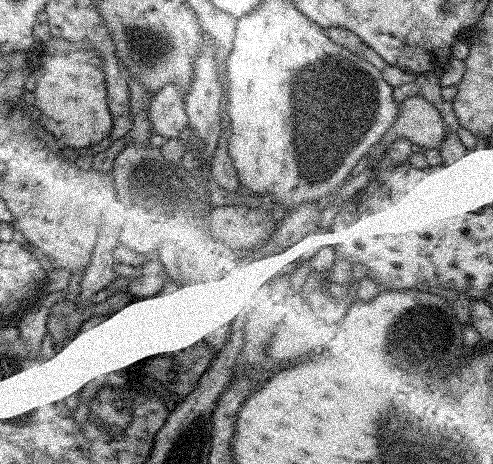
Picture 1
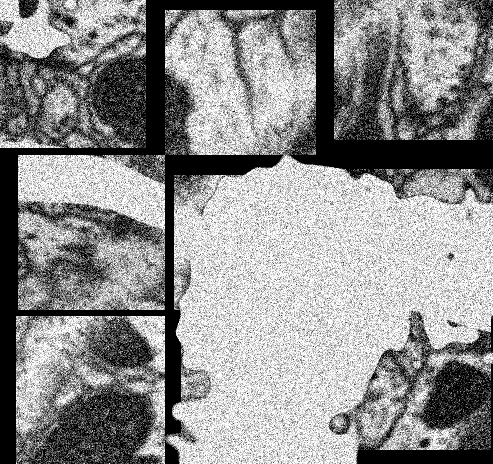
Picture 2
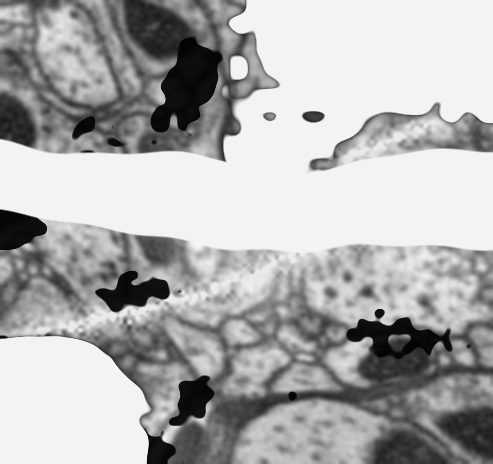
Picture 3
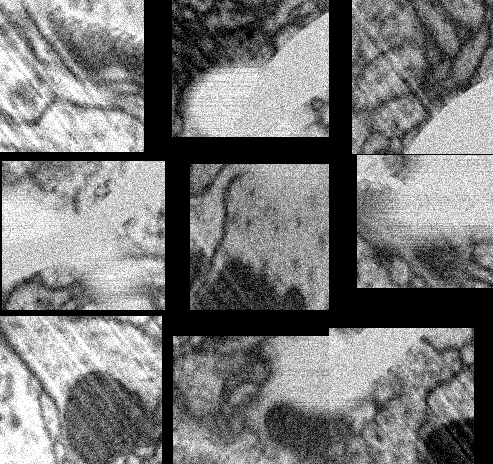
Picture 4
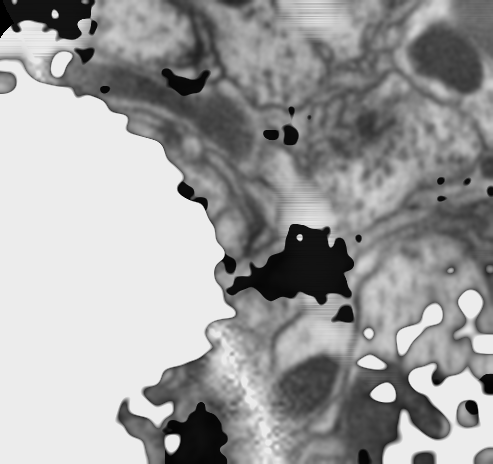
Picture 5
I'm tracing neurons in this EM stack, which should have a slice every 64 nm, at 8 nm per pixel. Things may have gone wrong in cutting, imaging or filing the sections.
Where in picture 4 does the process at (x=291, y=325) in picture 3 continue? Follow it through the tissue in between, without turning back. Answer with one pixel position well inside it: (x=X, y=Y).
(x=415, y=361)

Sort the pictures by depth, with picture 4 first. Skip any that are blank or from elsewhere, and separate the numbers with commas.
4, 5, 2, 1, 3

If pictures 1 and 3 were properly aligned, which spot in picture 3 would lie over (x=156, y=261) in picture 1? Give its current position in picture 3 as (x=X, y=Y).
(x=162, y=329)

